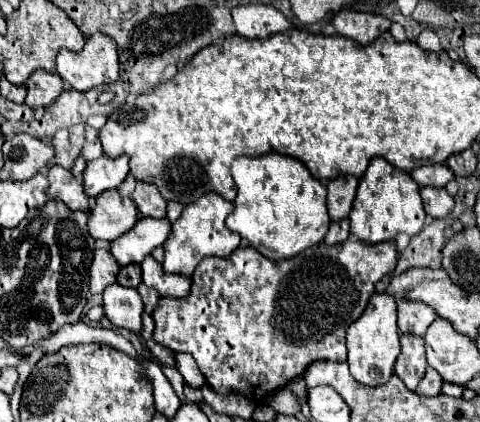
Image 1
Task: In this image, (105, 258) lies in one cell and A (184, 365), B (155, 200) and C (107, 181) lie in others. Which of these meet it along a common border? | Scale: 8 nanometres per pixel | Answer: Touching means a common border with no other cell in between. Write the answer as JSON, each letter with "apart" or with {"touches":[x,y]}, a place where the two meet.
{"A":"apart","B":"apart","C":"apart"}

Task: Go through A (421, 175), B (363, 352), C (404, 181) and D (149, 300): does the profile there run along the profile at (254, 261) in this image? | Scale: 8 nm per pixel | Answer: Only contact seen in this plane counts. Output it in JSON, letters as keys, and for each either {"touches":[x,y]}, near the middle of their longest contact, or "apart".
{"A":"apart","B":{"touches":[352,322]},"C":{"touches":[371,243]},"D":{"touches":[156,305]}}

